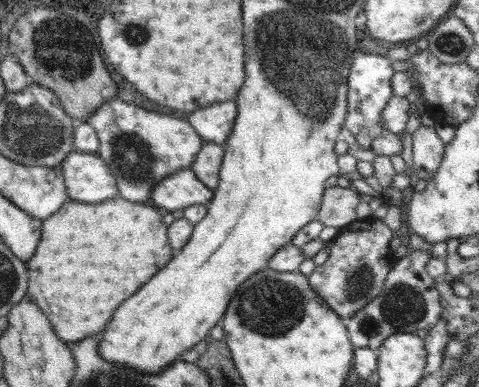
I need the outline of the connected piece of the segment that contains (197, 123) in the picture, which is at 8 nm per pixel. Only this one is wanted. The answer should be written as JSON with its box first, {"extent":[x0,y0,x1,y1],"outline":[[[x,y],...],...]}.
{"extent":[188,100,237,146],"outline":[[[234,100],[207,105],[190,113],[188,122],[201,137],[202,142],[223,146],[228,139],[237,116]]]}

